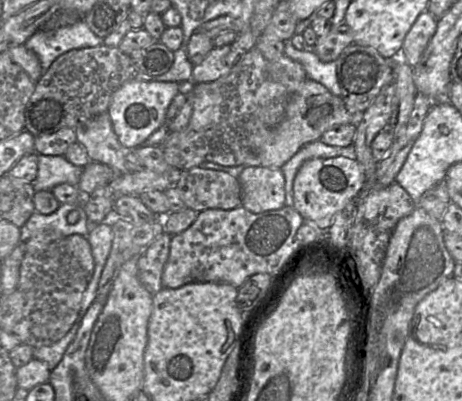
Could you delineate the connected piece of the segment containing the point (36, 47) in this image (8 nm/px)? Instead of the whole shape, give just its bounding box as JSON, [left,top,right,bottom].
[24,19,104,73]

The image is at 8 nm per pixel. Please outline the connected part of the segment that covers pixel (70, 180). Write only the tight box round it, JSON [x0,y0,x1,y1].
[33,155,83,191]

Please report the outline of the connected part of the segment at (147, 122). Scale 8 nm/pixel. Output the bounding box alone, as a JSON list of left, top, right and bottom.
[107,81,178,149]

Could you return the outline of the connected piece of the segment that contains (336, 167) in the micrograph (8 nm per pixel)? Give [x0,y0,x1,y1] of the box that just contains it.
[293,156,365,230]

